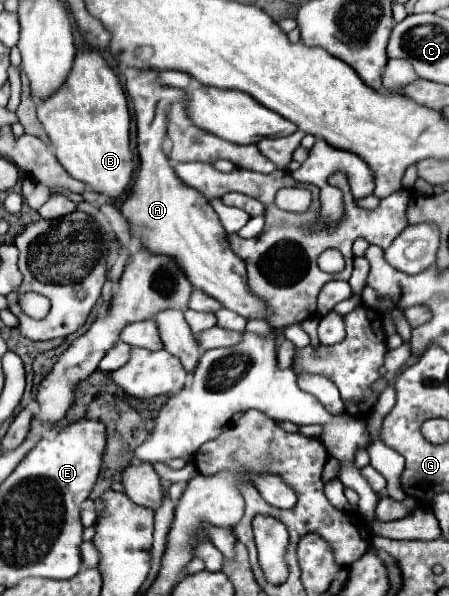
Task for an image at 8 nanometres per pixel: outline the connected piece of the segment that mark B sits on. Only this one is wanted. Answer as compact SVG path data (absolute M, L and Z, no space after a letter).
M80 47L68 79L52 97L38 103L38 119L48 133L60 165L78 181L106 197L120 197L132 183L132 151L130 151L130 113L124 89L108 61L92 47Z

